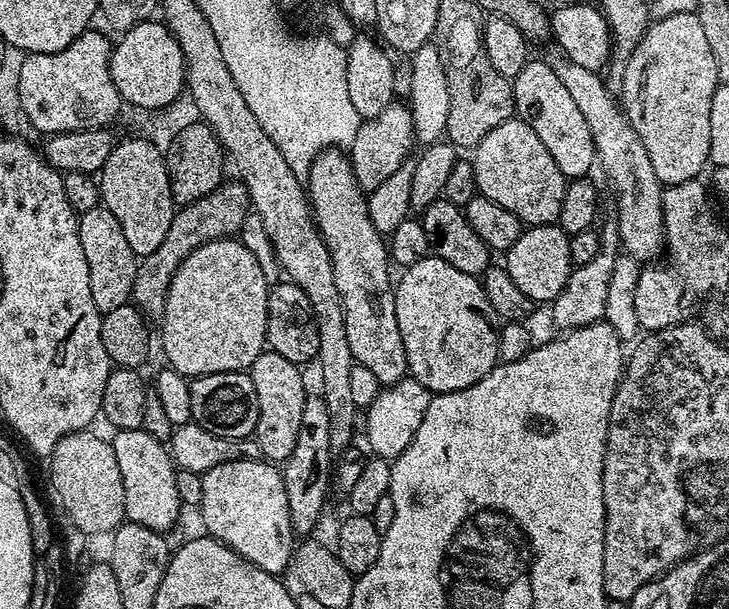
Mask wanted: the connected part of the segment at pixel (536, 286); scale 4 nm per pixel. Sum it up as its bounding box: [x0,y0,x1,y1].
[503,223,574,302]

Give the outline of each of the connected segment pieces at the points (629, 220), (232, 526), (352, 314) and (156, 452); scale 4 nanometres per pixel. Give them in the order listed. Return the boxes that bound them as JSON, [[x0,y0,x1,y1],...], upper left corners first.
[[548,54,665,262],[198,458,294,574],[306,146,408,386],[111,427,182,533]]

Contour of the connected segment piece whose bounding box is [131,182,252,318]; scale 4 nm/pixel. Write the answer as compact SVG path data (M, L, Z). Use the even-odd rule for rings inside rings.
M221 182L215 190L206 194L202 198L198 198L197 201L190 202L184 207L177 207L175 214L172 215L172 221L170 222L170 230L166 230L166 238L162 238L161 244L158 245L158 250L154 250L154 254L150 254L149 256L143 257L137 263L136 273L134 274L134 286L132 287L132 298L131 303L135 304L137 308L140 309L141 312L144 313L145 317L153 318L152 316L156 316L155 318L163 317L164 315L164 307L166 306L166 294L170 290L170 282L172 281L172 275L178 270L178 266L182 266L182 262L185 260L190 253L194 250L198 250L198 246L202 246L206 242L210 242L211 240L226 240L237 235L236 231L239 230L240 227L244 224L244 219L247 218L248 212L250 216L250 209L252 208L252 200L248 196L248 191L246 190L246 186L239 182L233 182L233 184L228 184L228 182Z

